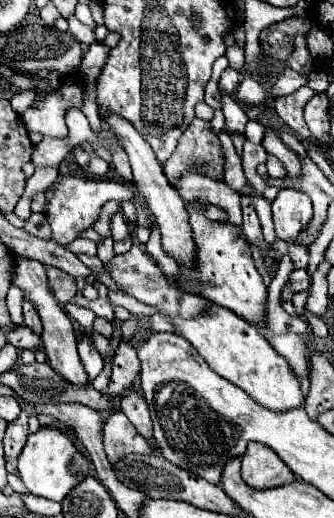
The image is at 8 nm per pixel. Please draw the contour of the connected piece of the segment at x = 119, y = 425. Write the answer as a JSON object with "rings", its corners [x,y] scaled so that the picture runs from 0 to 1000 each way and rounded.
{"rings":[[[344,792],[308,822],[308,865],[338,900],[380,876],[458,873],[452,857],[404,830],[404,822],[356,792]]]}

